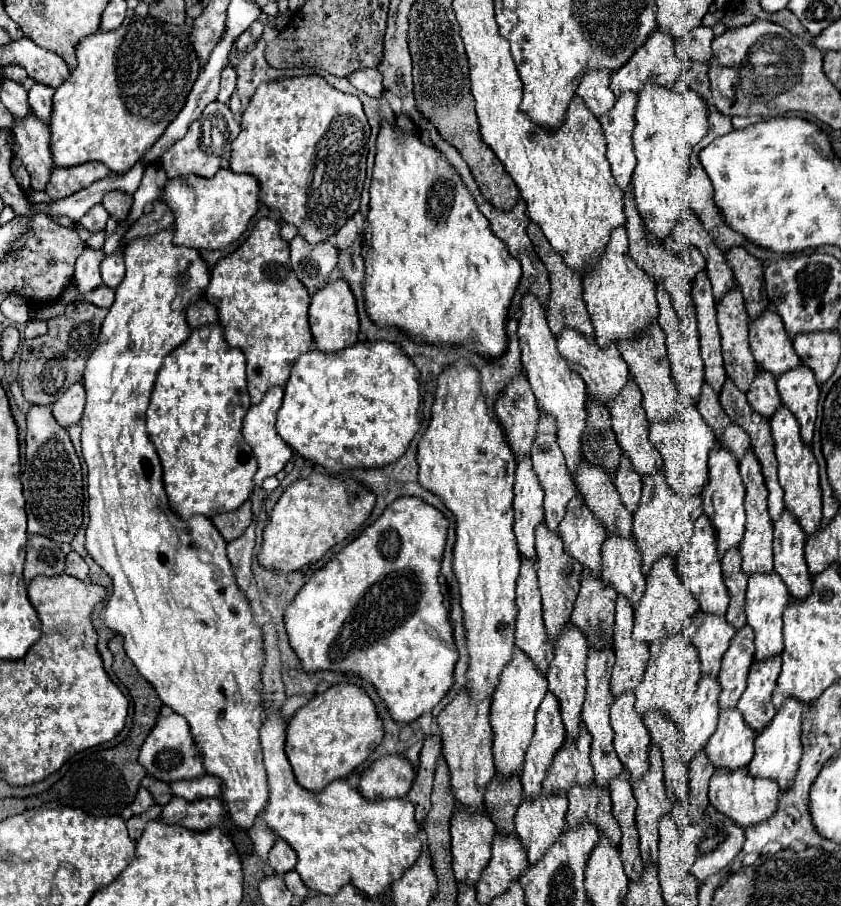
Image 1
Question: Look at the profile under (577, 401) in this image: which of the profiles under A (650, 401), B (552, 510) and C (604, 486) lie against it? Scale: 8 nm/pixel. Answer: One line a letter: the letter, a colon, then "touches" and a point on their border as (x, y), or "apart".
A: apart
B: touches (558, 444)
C: touches (578, 468)

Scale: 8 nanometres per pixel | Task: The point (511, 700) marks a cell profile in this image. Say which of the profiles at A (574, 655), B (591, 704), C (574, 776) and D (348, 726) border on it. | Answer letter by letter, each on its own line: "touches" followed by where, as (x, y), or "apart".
A: touches (547, 683)
B: apart
C: apart
D: apart

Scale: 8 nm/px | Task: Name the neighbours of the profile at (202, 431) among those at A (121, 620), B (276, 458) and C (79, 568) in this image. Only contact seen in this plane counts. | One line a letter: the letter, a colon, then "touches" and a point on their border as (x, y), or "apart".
A: touches (155, 447)
B: touches (249, 446)
C: apart

